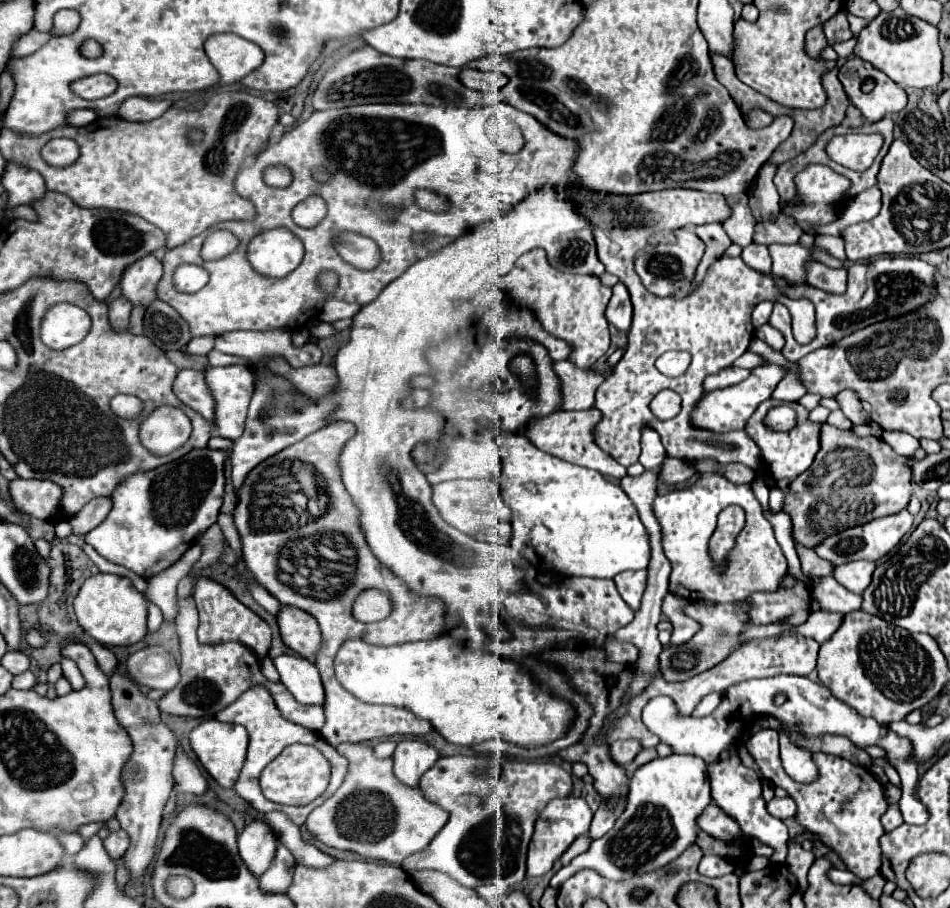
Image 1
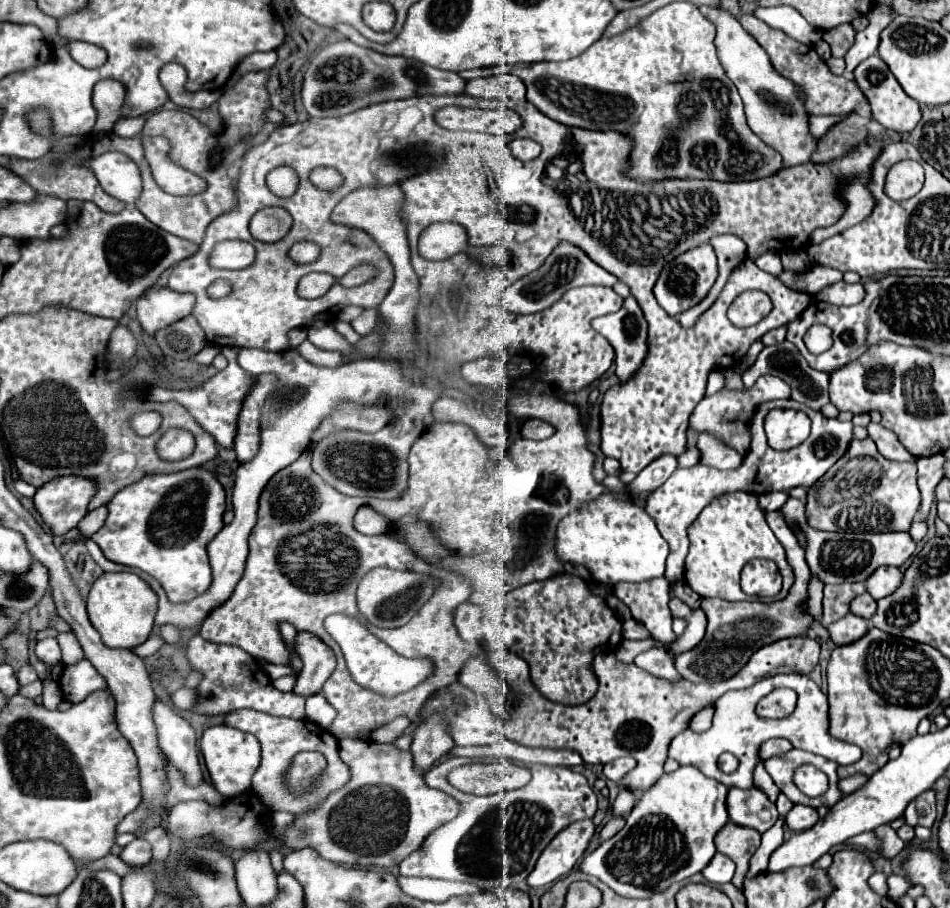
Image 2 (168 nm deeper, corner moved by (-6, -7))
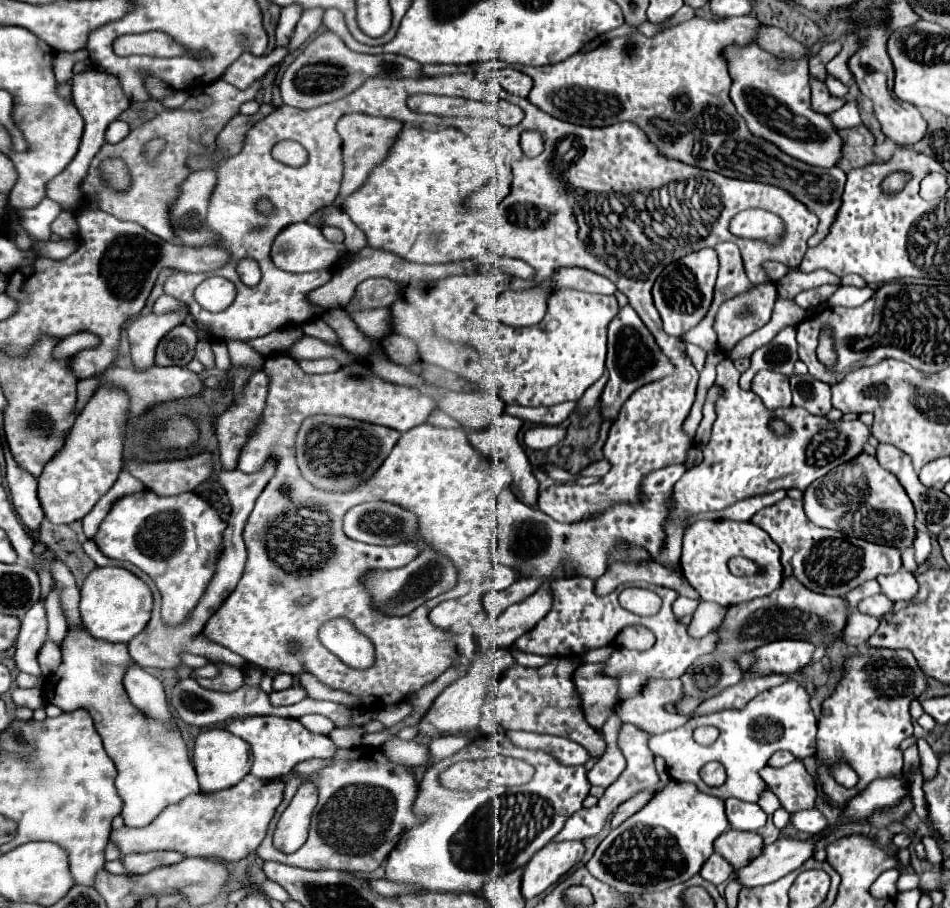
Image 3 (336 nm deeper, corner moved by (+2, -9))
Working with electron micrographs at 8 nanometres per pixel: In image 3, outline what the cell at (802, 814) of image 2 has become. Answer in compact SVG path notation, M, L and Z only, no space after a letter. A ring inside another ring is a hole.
M813 808L813 810L801 810L801 812L795 812L791 816L791 824L795 830L799 832L807 832L807 834L817 834L821 832L825 826L827 826L827 820L825 816Z

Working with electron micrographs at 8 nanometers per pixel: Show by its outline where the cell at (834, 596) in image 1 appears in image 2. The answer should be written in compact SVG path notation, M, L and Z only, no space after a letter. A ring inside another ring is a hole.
M861 594L851 602L851 612L867 620L875 614L875 610L877 610L877 600L871 594Z

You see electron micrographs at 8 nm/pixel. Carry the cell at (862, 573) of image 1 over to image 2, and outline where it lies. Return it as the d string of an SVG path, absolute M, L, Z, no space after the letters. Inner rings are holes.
M881 566L865 582L865 586L867 586L867 592L875 600L879 600L879 598L885 598L885 596L893 594L893 590L897 590L897 586L901 586L901 578L903 578L903 570L893 568L893 566Z

